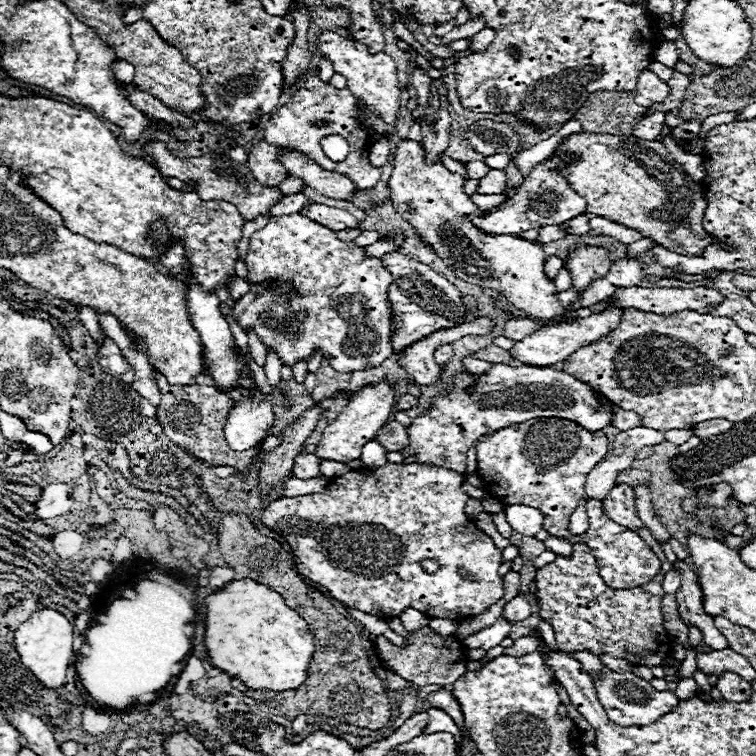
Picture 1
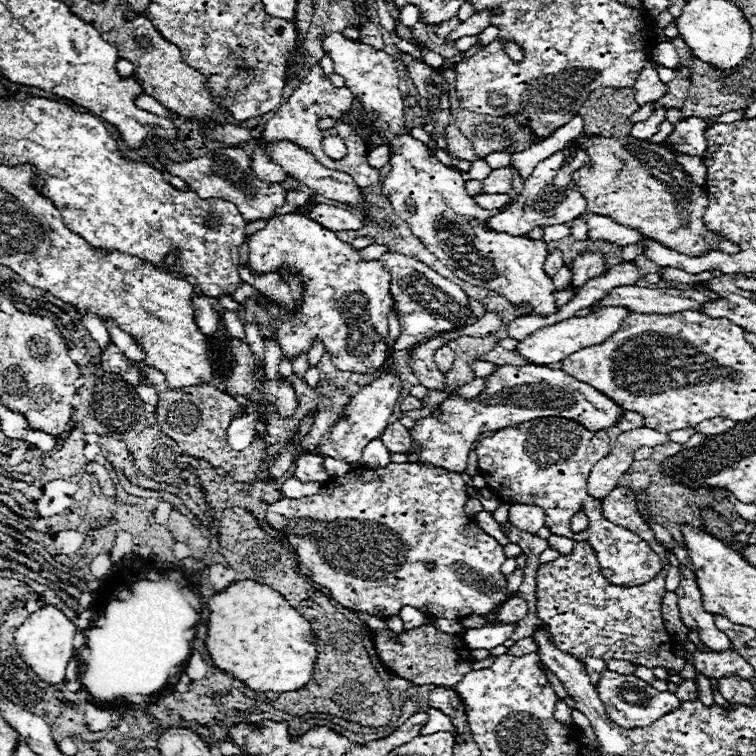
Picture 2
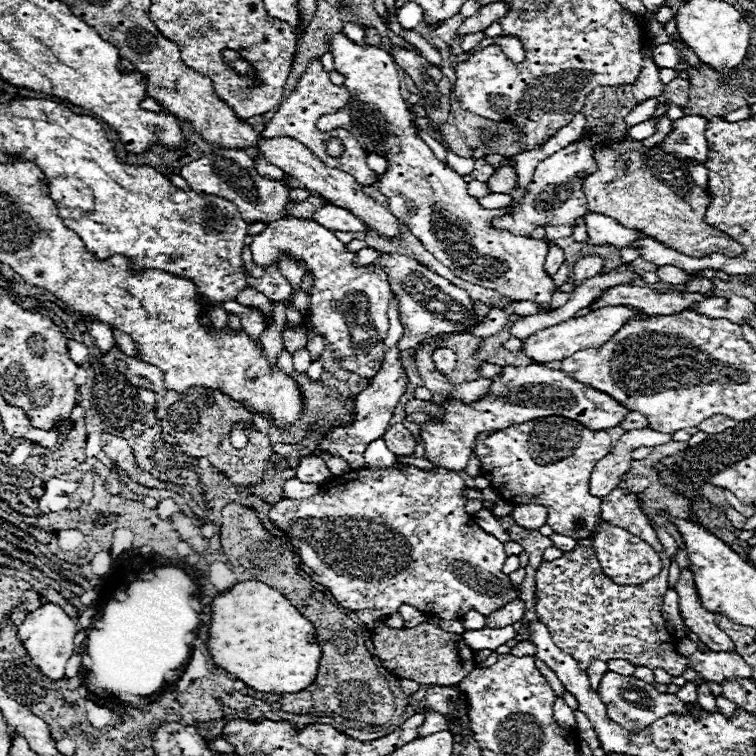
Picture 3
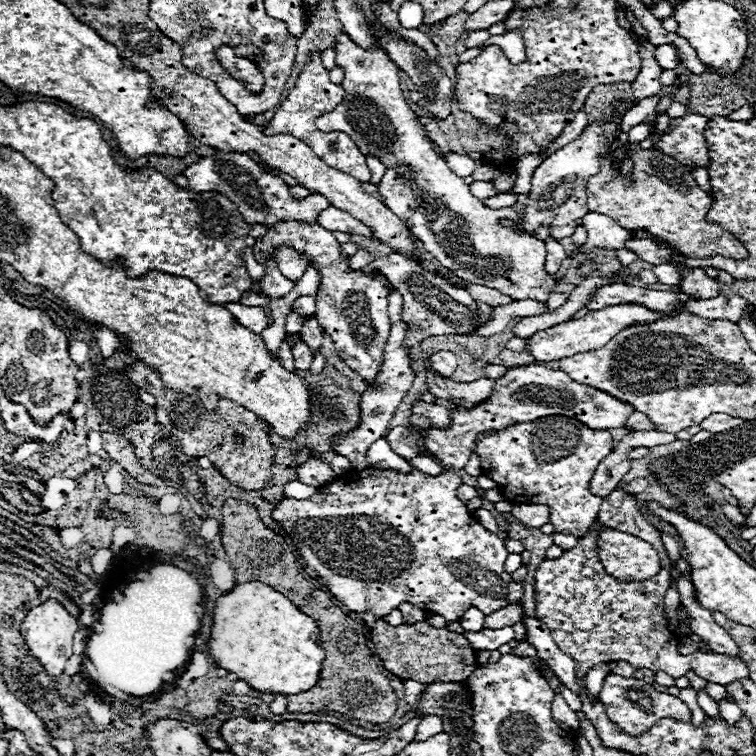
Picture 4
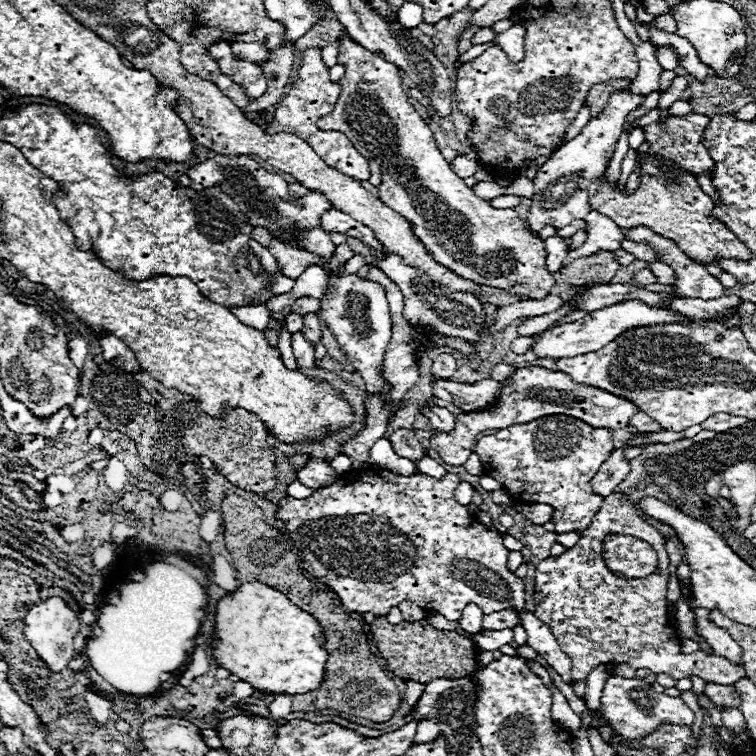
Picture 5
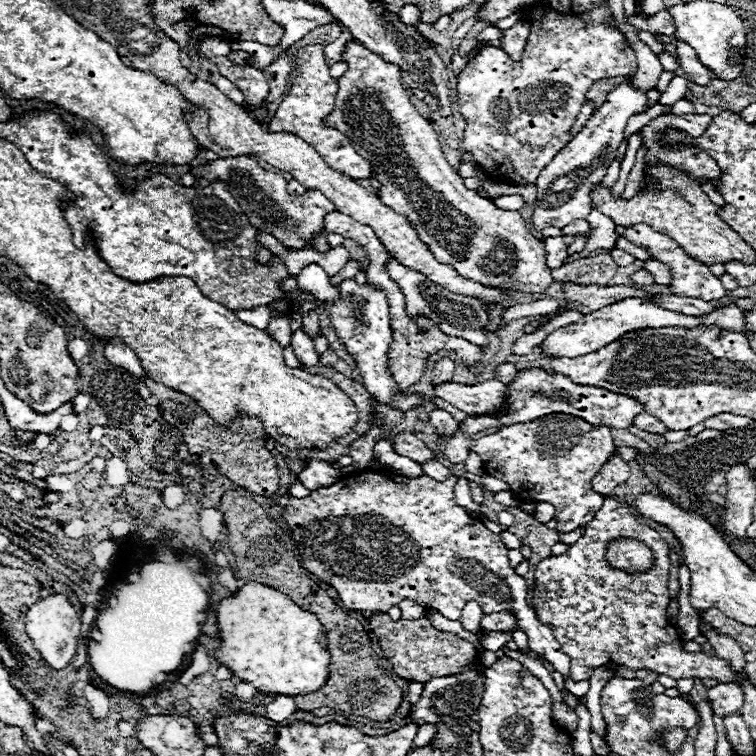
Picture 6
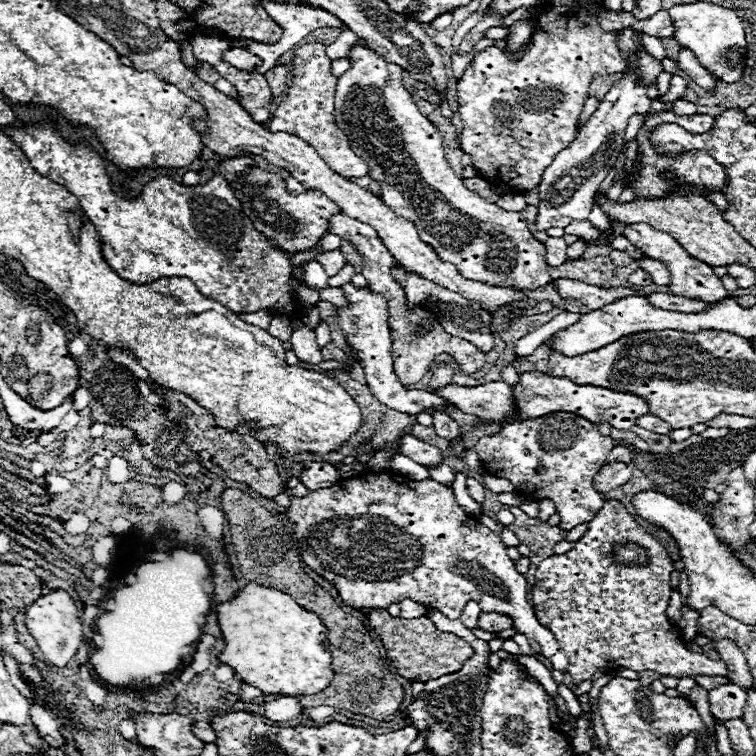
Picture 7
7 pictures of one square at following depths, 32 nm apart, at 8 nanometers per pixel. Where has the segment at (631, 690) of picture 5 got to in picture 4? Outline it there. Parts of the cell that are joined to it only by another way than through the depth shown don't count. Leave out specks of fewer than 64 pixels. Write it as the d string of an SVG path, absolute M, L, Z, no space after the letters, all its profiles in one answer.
M608 674L604 678L602 690L600 690L600 702L606 706L608 718L612 722L616 722L630 736L642 734L644 730L648 730L660 718L680 718L680 720L692 718L688 706L678 696L656 692L654 686L646 684L644 680L624 678L624 676L618 676L618 674Z

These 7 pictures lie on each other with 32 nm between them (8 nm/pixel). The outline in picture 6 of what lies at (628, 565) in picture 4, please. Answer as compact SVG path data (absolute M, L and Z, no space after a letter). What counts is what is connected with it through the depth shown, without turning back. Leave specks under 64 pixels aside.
M610 540L608 542L608 564L614 568L624 568L624 572L646 572L654 564L654 554L640 540Z

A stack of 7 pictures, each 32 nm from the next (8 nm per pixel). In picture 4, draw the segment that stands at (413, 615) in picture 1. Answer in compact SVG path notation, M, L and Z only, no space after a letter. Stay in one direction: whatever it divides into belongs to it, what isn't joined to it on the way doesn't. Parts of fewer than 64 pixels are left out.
M402 602L398 606L398 610L402 612L402 618L404 618L406 624L416 624L416 622L424 622L426 620L426 612L416 608L416 606L412 606L412 604L408 604L408 602Z

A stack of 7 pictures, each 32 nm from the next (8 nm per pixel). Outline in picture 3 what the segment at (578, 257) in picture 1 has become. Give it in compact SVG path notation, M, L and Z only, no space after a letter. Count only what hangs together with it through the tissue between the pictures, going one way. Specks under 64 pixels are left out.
M586 256L574 264L574 284L582 284L586 278L592 278L602 272L602 258L600 256Z

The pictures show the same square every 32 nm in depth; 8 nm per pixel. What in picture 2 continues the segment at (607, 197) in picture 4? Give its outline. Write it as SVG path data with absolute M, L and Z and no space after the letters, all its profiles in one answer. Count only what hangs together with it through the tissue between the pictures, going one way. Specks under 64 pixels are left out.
M580 134L568 144L568 148L584 148L590 162L572 172L572 182L588 200L588 212L608 216L680 254L702 256L714 246L728 254L738 252L736 244L706 230L702 222L708 206L704 188L692 182L682 164L678 164L674 154L662 144L638 140L634 136L612 138Z

